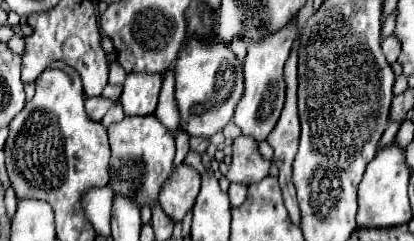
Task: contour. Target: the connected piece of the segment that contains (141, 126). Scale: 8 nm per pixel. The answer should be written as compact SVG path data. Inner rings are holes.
M125 116L121 122L115 122L107 128L111 158L109 158L109 176L113 186L121 186L121 182L133 180L135 192L133 200L143 206L155 206L157 196L163 184L169 180L173 172L175 158L175 136L157 120L157 116ZM133 170L139 170L135 176Z

